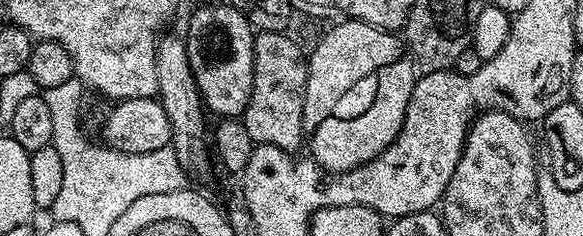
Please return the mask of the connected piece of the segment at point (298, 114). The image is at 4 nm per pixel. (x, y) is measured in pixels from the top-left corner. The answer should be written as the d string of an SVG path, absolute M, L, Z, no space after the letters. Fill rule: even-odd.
M258 32L254 38L252 94L240 119L255 144L276 146L291 154L304 144L302 119L306 93L307 53L286 32Z

